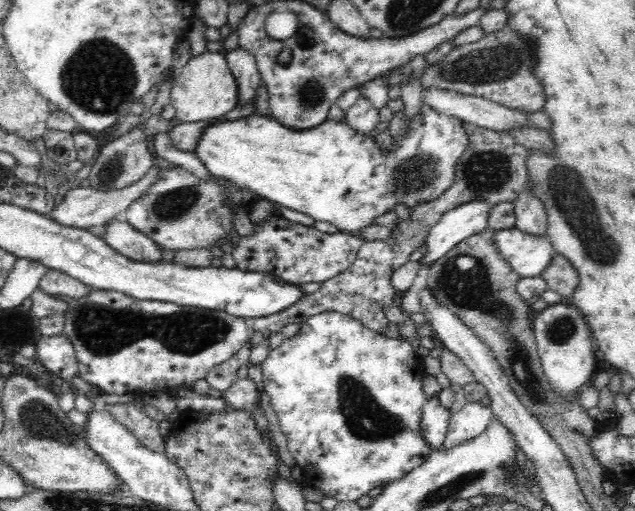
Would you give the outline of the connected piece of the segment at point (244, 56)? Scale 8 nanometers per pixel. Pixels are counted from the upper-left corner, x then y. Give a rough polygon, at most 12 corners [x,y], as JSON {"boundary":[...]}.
{"boundary":[[239,47],[224,56],[240,108],[262,85],[255,58]]}

